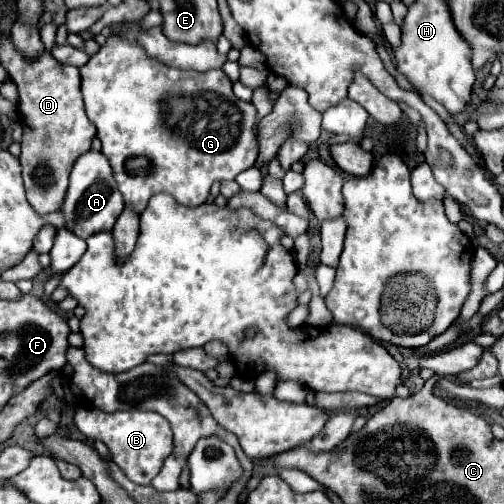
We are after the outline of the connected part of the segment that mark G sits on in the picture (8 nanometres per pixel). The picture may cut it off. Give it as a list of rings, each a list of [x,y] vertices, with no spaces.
[[[108,37],[106,45],[90,57],[90,61],[80,67],[80,77],[82,77],[82,95],[84,95],[84,105],[86,105],[86,113],[88,119],[96,125],[98,133],[96,137],[102,141],[102,153],[108,157],[108,161],[112,161],[112,171],[114,171],[114,179],[118,183],[118,189],[124,197],[124,203],[130,205],[130,209],[134,209],[134,213],[142,213],[148,205],[148,199],[156,193],[170,193],[180,205],[186,207],[196,207],[206,203],[210,187],[214,181],[230,181],[234,179],[238,173],[250,169],[256,163],[256,155],[258,155],[258,141],[256,141],[256,121],[258,121],[258,111],[252,103],[240,101],[236,99],[236,95],[232,93],[232,81],[226,77],[226,73],[222,69],[214,69],[214,71],[206,71],[206,73],[196,73],[196,71],[182,71],[182,69],[174,69],[168,67],[156,59],[146,57],[144,49],[136,43],[124,41],[120,37]]]

